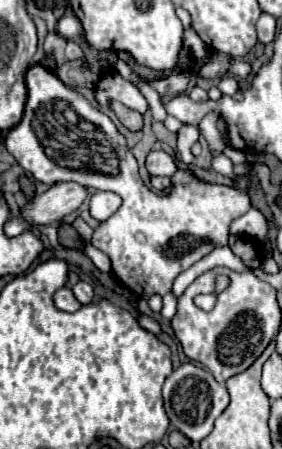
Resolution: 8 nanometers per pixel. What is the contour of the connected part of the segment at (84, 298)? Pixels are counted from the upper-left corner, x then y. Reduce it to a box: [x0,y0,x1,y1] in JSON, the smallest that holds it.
[72,282,94,304]

